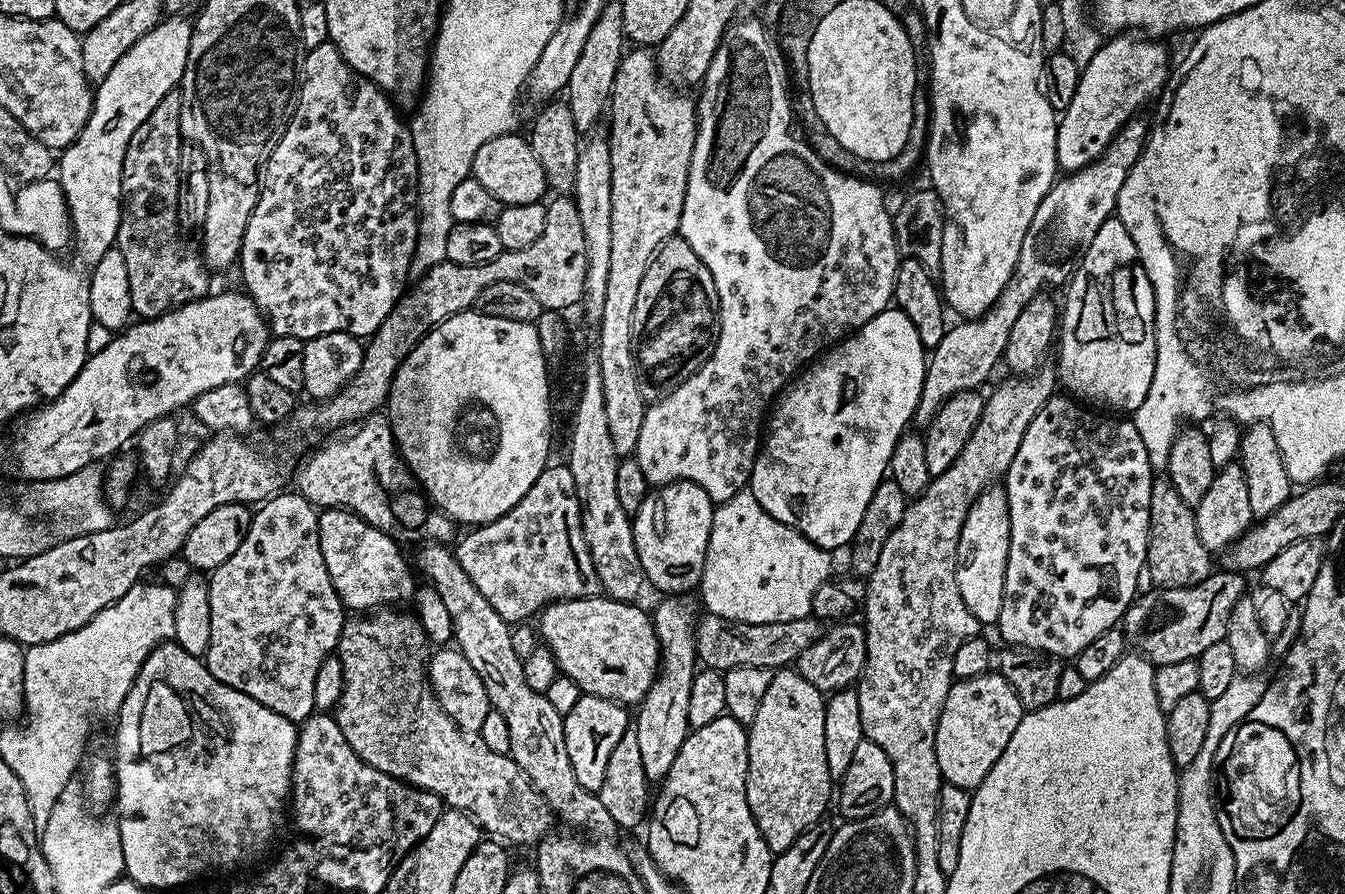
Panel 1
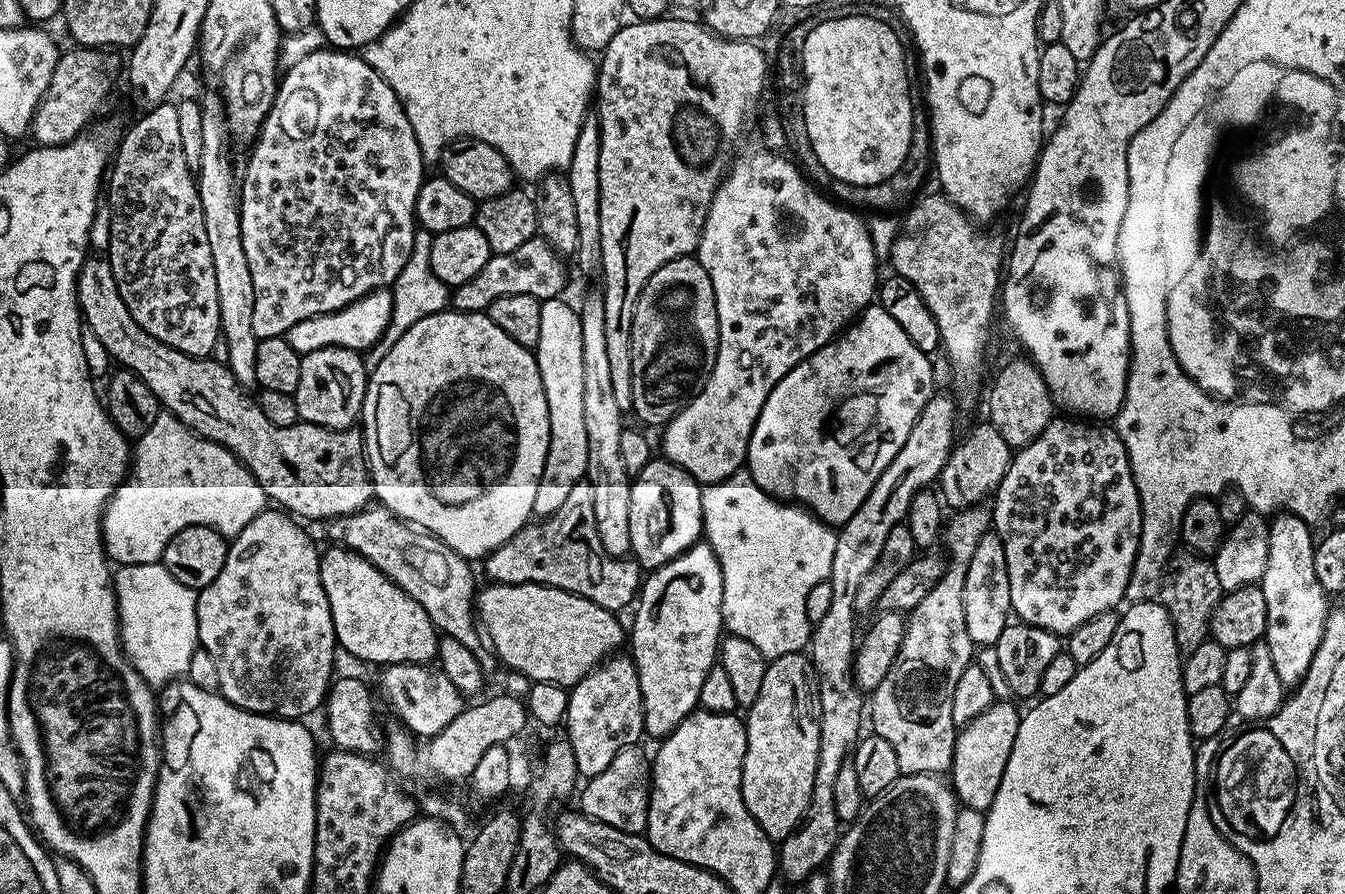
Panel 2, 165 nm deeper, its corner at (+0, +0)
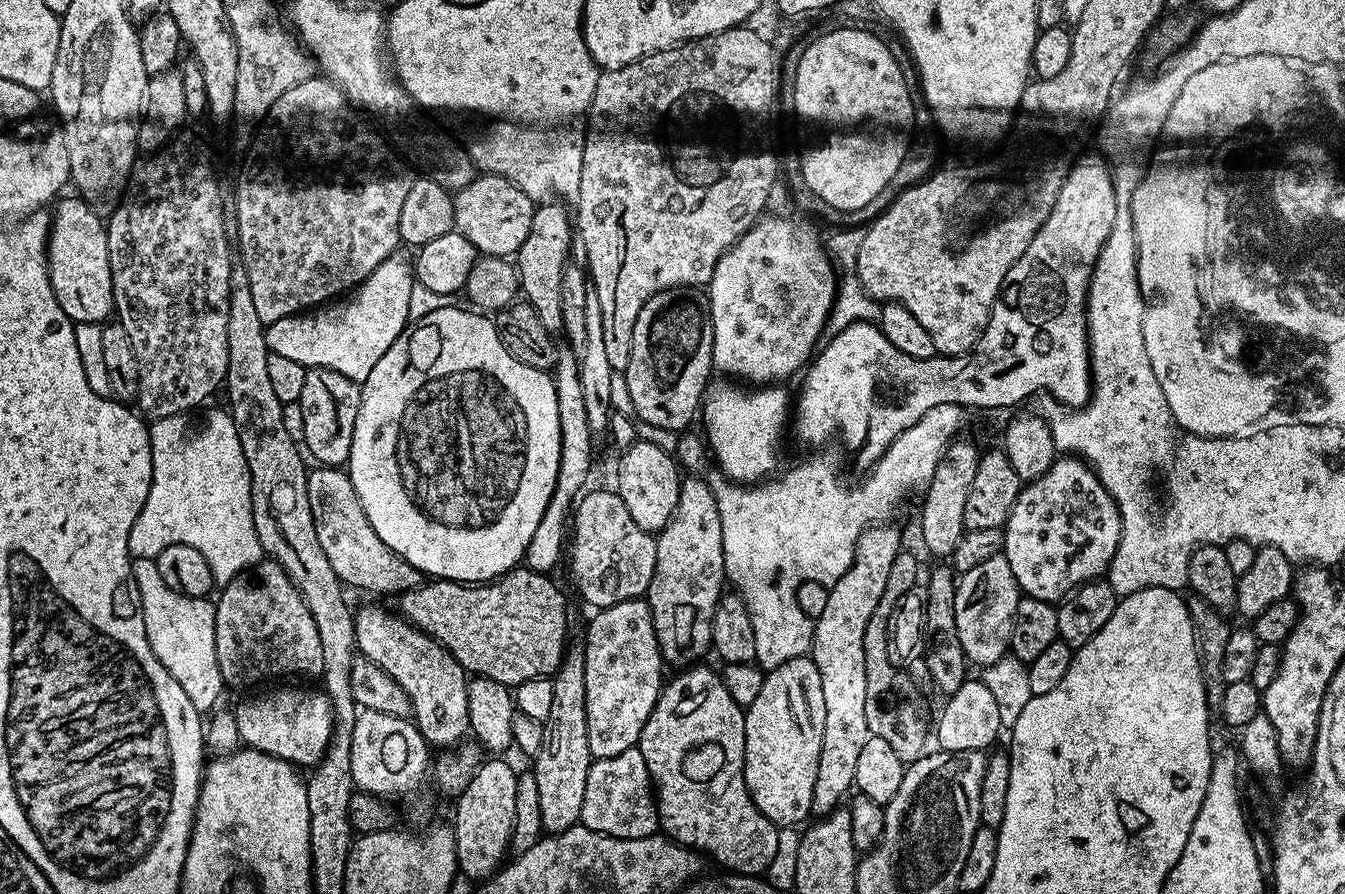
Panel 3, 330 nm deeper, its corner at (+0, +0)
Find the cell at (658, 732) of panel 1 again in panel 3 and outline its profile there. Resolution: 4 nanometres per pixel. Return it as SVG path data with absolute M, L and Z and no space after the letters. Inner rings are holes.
M692 474L681 479L678 506L670 522L656 536L654 578L646 593L665 665L673 664L676 670L683 670L703 661L700 659L712 648L714 610L725 588L718 502L707 479Z

